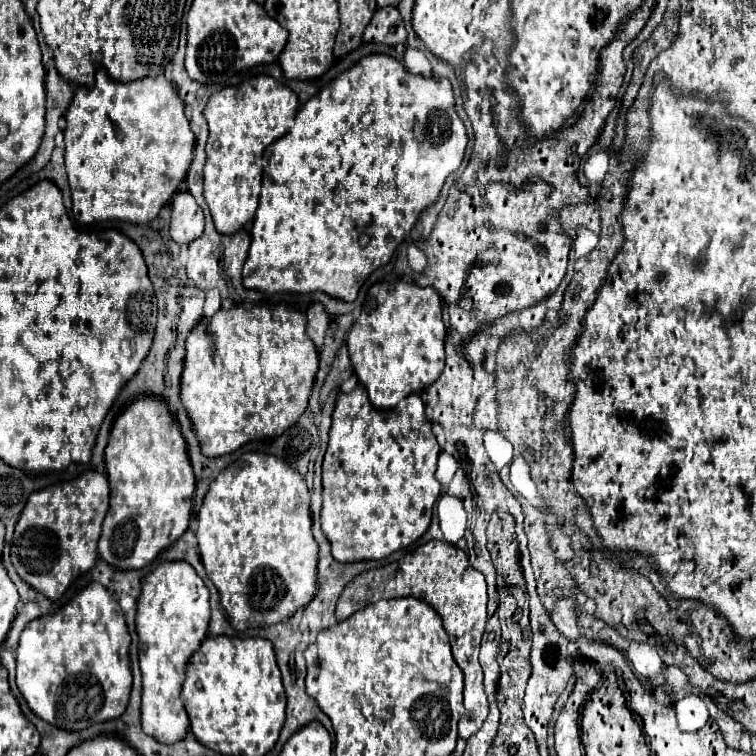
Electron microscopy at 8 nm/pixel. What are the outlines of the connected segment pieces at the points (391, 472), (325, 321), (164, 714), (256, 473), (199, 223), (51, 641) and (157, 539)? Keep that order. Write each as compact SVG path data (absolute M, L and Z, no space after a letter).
M362 385L350 393L338 393L332 413L330 441L322 465L322 533L332 545L332 557L340 563L354 563L364 559L384 559L390 553L412 545L426 533L432 519L432 509L440 497L440 483L436 481L436 459L440 447L434 439L432 425L424 415L420 395L410 395L404 409L374 409Z
M312 303L308 307L308 311L306 311L306 319L308 319L308 325L306 325L308 337L320 349L322 341L324 341L324 333L326 333L326 329L330 325L330 315L326 313L326 309L324 309L322 303Z
M166 561L142 579L136 611L142 671L142 729L160 743L176 743L188 731L188 715L180 697L184 667L206 637L208 621L208 589L190 563Z
M252 453L246 461L226 467L210 483L198 511L196 537L206 573L220 591L220 603L234 629L242 631L284 621L290 613L306 607L316 595L318 543L312 537L308 487L296 469L274 455Z
M188 191L174 193L170 237L178 245L188 245L190 241L198 239L202 231L204 231L204 215L200 205L194 201L194 197Z
M100 583L82 587L62 613L50 613L28 623L16 651L16 685L28 707L44 721L80 731L124 713L132 687L128 661L130 635L124 613Z
M158 397L132 401L114 421L106 445L109 509L98 553L118 569L142 569L186 529L192 513L194 473L178 421Z

